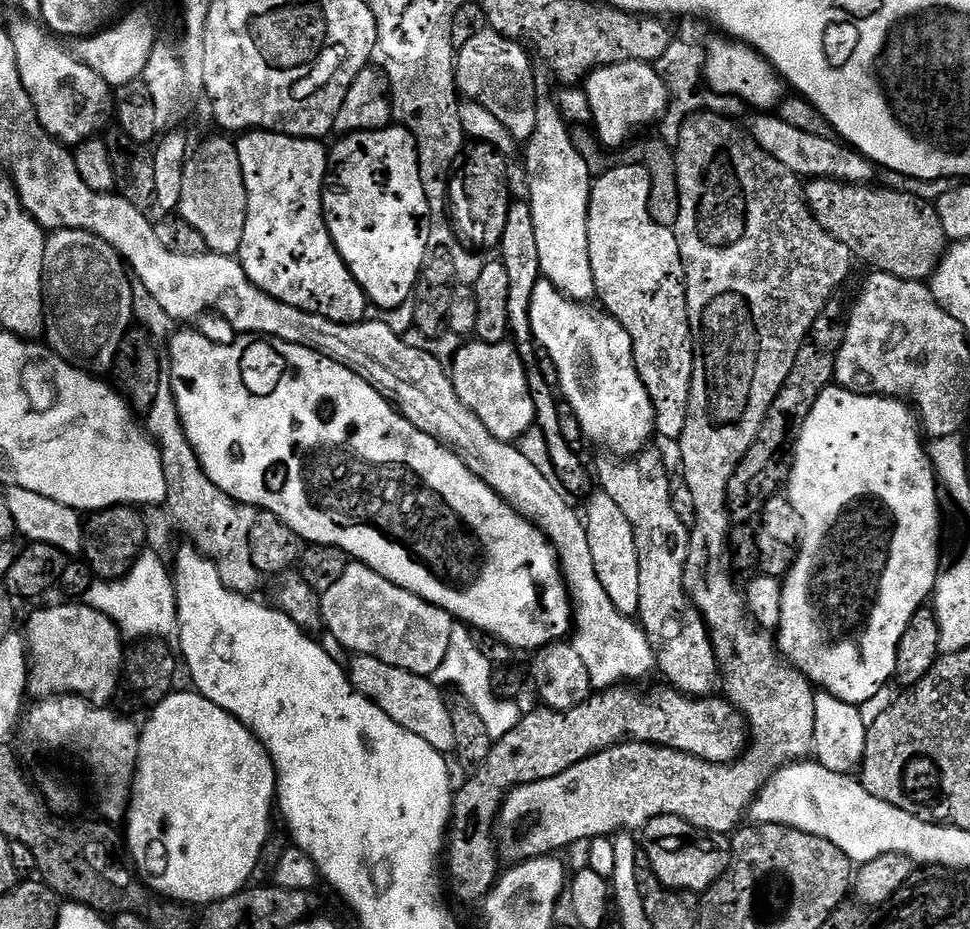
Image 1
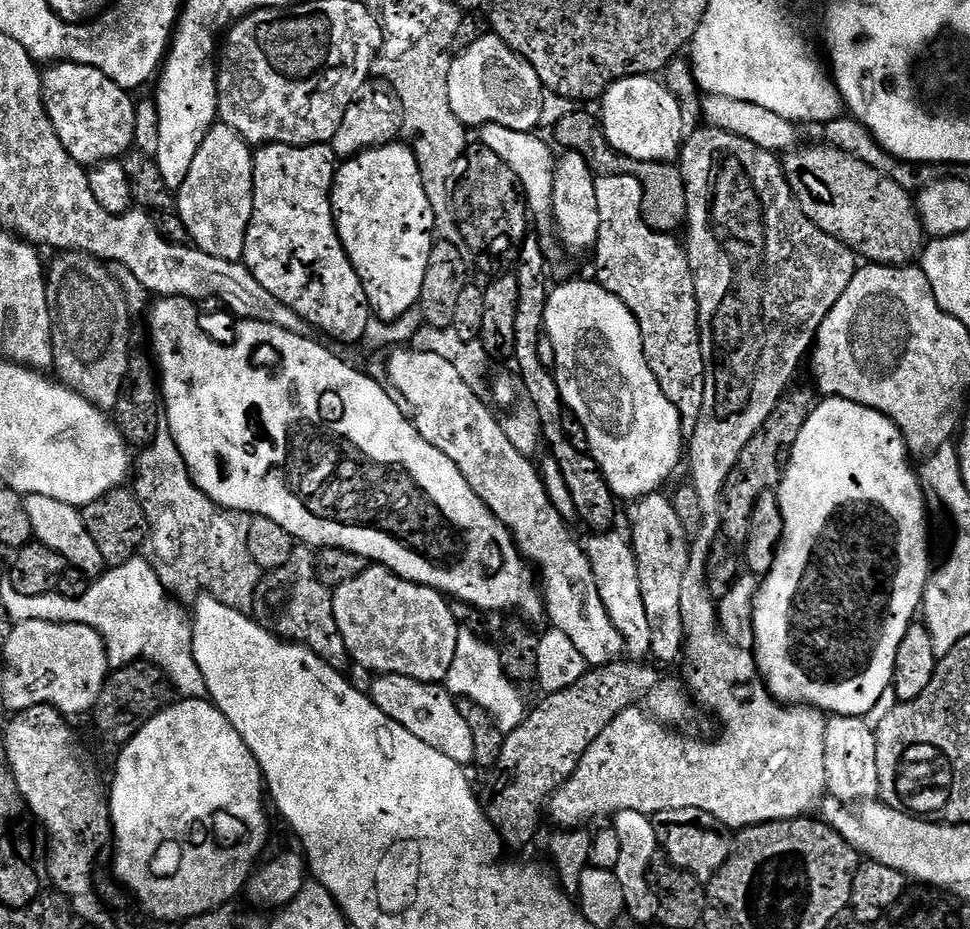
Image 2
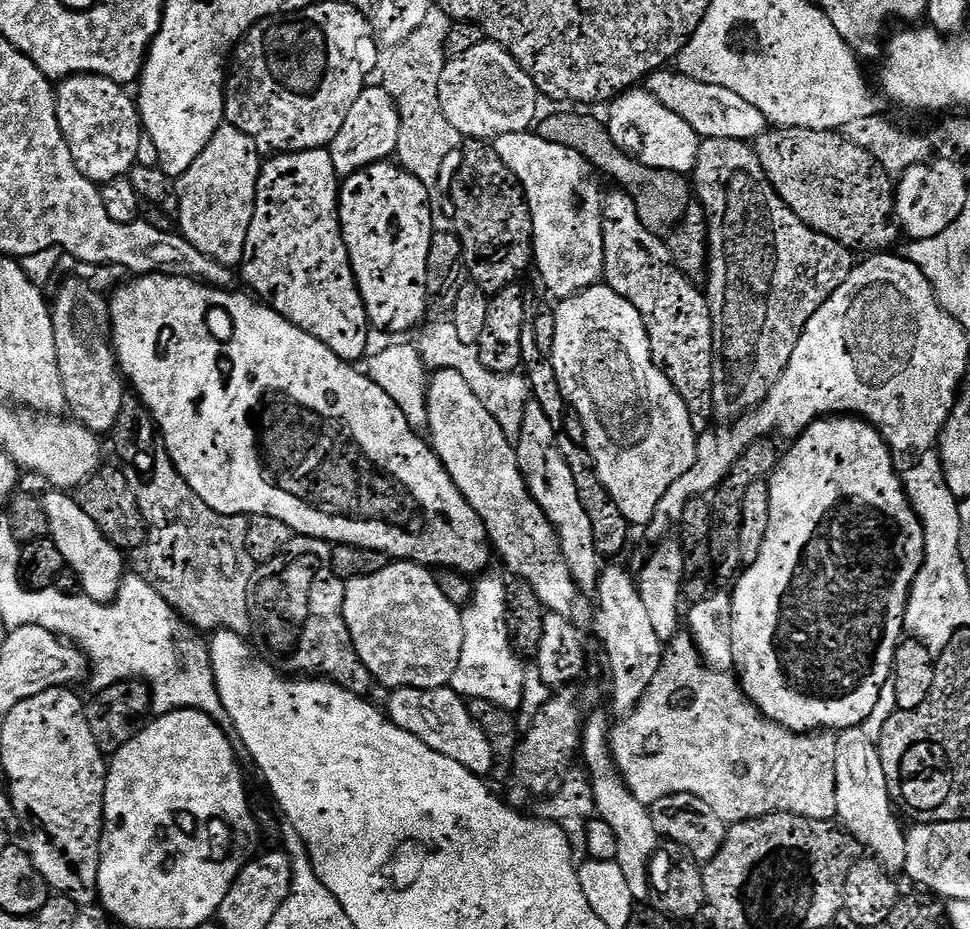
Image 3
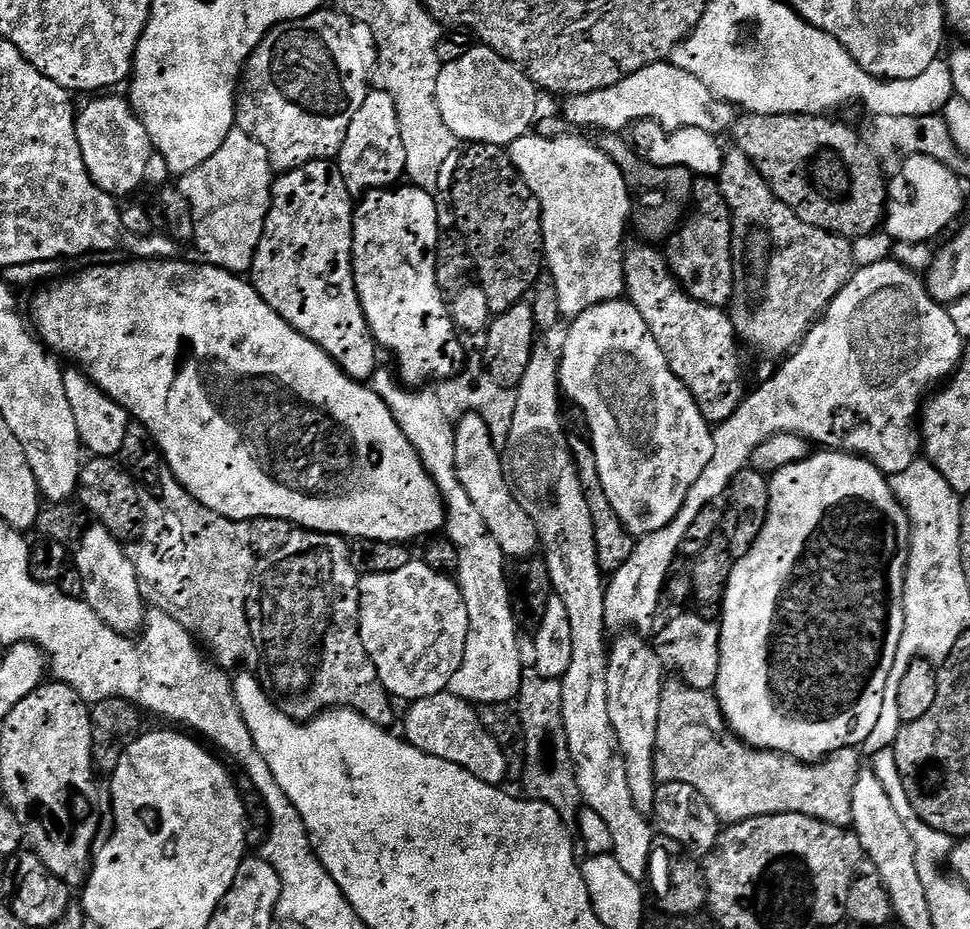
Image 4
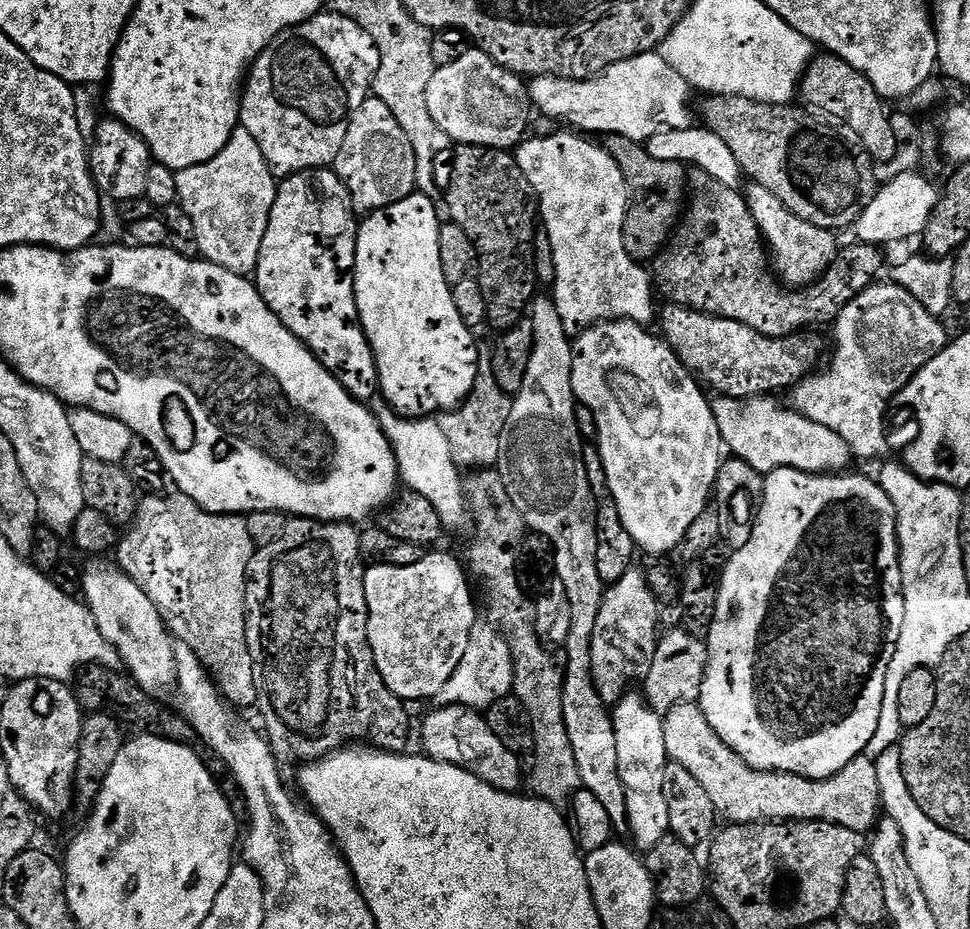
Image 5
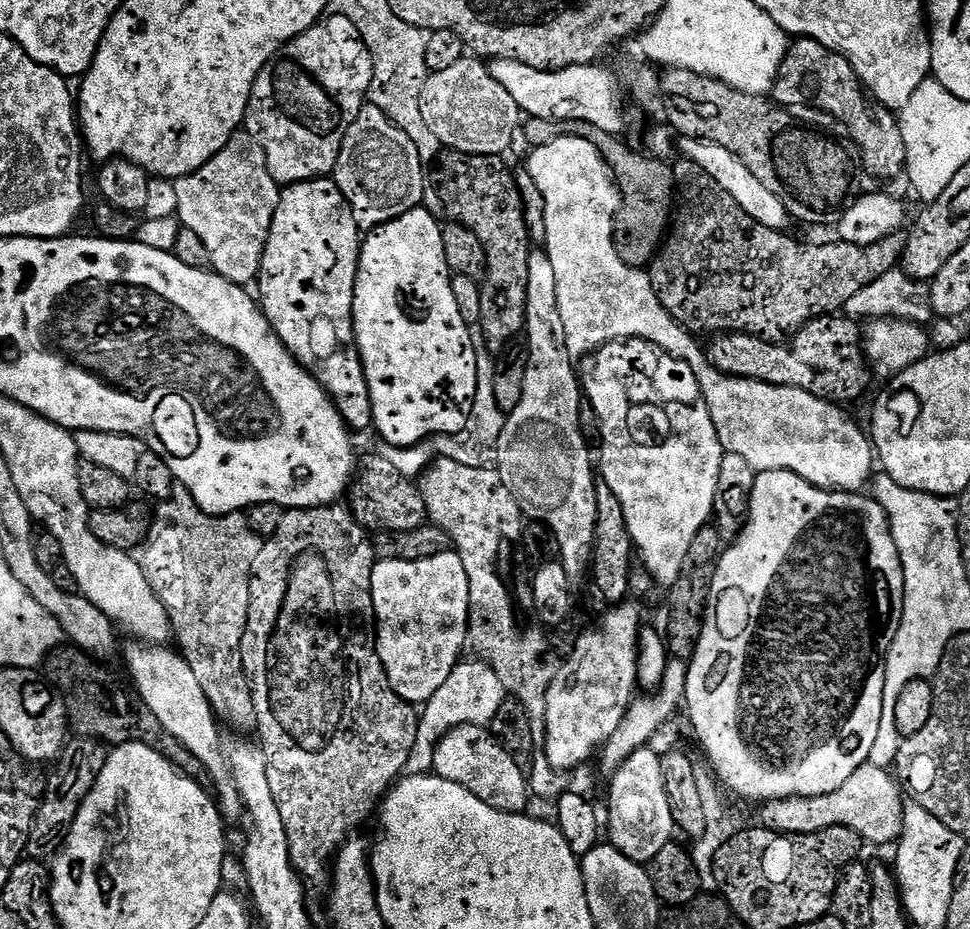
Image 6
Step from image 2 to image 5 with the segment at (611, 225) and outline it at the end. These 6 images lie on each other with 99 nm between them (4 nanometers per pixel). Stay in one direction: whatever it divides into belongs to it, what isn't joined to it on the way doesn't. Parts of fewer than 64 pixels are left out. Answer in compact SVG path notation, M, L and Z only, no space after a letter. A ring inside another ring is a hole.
M668 306L664 313L659 313L659 331L669 348L689 372L693 373L701 385L713 388L713 393L729 397L733 400L747 400L750 396L765 394L780 394L785 390L796 387L800 381L817 371L816 363L820 360L820 344L812 334L797 334L783 336L781 340L774 340L769 336L758 334L750 326L739 324L733 320L724 320L721 316L708 316L704 312L695 312L692 308Z

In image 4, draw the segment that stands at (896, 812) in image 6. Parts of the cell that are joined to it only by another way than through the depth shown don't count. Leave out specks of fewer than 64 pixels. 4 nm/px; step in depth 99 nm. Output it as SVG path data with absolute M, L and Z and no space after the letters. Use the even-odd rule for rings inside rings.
M681 678L673 679L665 683L658 706L656 749L652 757L660 784L686 782L686 786L694 786L694 790L698 790L698 794L710 802L714 814L725 825L774 814L806 814L839 828L851 825L854 782L862 770L860 748L843 748L819 762L795 760L793 756L783 756L781 752L759 751L732 733L720 713L720 703L711 691L695 689Z

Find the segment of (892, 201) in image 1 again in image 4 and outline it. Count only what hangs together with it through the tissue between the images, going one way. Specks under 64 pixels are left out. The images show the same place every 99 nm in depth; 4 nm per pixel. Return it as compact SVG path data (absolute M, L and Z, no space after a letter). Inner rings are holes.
M750 112L744 115L741 115L739 119L737 119L736 123L732 125L730 129L730 136L733 136L734 139L736 139L735 147L739 149L739 151L742 151L746 154L746 158L750 158L750 162L755 166L756 169L759 170L759 172L762 174L762 178L767 182L767 184L770 186L770 190L772 193L779 198L780 201L782 201L786 206L790 206L790 210L794 210L794 214L798 218L802 218L802 222L806 222L810 226L814 226L815 228L821 228L822 230L826 230L827 232L832 232L835 234L835 236L847 236L849 238L857 238L856 236L868 236L871 234L872 231L875 230L876 227L881 227L882 221L885 219L886 216L886 205L888 203L888 190L886 187L886 177L885 174L880 167L880 160L878 157L875 156L875 154L872 152L870 146L868 145L867 141L862 138L861 133L858 134L855 132L854 129L851 128L848 124L839 124L838 121L832 120L836 118L829 118L827 115L821 114L818 116L767 116L766 114L758 114L757 112Z

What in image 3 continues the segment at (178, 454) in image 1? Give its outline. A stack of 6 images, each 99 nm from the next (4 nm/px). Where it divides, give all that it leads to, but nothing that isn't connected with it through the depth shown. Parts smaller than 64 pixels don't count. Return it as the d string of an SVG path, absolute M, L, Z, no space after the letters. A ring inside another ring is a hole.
M166 454L157 455L154 470L147 478L126 471L126 482L130 482L148 525L146 553L153 572L152 588L201 633L223 630L247 637L252 630L248 591L258 567L248 553L249 517L223 516L210 510Z

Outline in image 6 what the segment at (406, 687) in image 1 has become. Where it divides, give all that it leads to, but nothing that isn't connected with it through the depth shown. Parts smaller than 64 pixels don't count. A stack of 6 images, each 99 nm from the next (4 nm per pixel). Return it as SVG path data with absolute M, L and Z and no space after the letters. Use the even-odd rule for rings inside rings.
M463 724L449 730L436 743L432 772L446 778L446 782L458 782L458 786L466 786L470 794L482 798L482 802L486 802L486 806L494 806L494 810L523 813L530 801L525 769L520 768L518 762L506 754L506 750L502 750L487 727Z

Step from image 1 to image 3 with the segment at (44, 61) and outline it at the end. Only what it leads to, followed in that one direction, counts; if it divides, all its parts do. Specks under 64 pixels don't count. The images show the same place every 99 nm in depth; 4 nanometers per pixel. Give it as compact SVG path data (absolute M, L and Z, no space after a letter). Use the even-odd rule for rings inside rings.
M70 76L59 81L55 89L58 126L62 126L66 146L70 146L74 166L78 166L81 174L94 185L103 186L109 184L111 180L125 179L132 169L137 167L142 125L137 101L133 97L131 100L128 92L127 87L118 85L105 76Z

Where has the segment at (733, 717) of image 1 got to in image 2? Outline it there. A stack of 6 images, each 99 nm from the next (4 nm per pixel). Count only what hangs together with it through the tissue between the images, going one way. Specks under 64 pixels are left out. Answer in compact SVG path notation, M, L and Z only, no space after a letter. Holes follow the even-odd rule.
M613 662L589 667L588 673L578 678L574 686L561 692L547 693L543 697L544 701L533 712L531 709L515 730L505 735L496 765L490 769L489 776L492 777L488 780L488 789L482 792L484 812L502 839L517 840L518 843L524 844L531 838L532 827L535 826L536 819L542 816L542 809L547 805L552 793L558 791L570 779L582 754L586 754L594 738L598 738L598 734L602 734L602 730L606 730L606 726L610 726L610 722L614 722L614 718L618 718L622 710L643 702L648 715L662 725L680 726L676 724L687 722L690 696L681 681L679 684L676 680L660 680L654 669L643 668L645 665L640 662L624 663Z

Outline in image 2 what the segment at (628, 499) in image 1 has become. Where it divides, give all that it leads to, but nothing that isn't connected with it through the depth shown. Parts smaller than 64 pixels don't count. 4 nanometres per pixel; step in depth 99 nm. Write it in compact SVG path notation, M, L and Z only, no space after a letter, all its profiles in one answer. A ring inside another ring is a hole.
M664 494L643 496L629 508L632 508L628 512L632 523L630 543L636 556L638 582L642 586L642 606L646 606L646 619L650 621L651 655L664 664L672 664L681 659L684 651L682 606L678 606L678 597L688 561L690 536L678 518L675 503L669 497L667 500Z

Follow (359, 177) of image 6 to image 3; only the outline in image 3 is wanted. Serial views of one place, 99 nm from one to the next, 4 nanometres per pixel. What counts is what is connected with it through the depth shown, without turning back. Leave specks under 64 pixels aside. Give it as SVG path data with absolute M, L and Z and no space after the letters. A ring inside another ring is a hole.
M379 86L365 87L364 92L358 94L358 102L350 106L350 114L346 114L342 130L338 130L330 145L337 177L352 176L372 164L385 163L398 146L399 129L400 115L390 94L386 94L386 90Z

